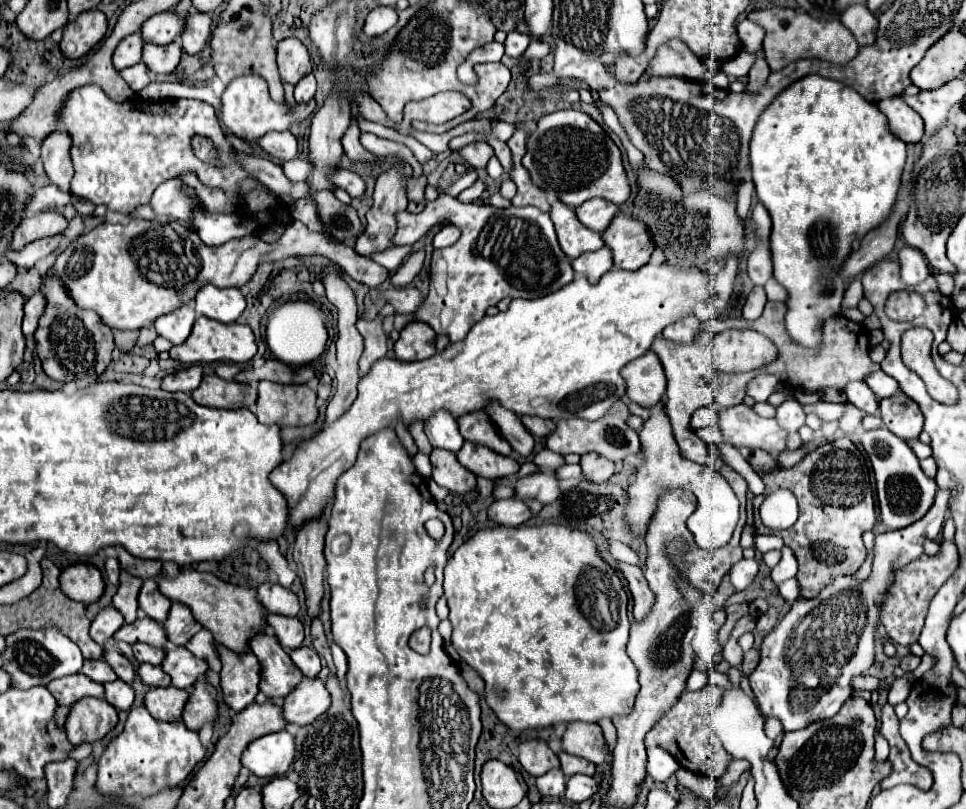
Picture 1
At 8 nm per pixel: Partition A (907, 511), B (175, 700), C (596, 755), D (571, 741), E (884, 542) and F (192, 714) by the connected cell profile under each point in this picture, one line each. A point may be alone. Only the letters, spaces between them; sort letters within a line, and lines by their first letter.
A
B
C D
E
F

